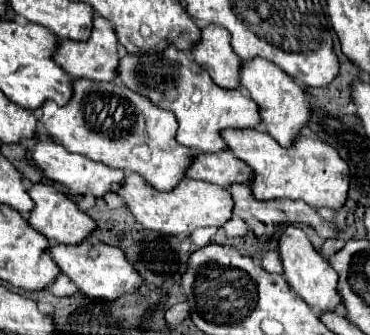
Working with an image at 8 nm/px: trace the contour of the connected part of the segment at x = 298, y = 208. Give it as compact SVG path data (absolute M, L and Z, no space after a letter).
M234 183L230 189L230 195L234 199L234 215L240 217L258 237L270 237L274 235L278 229L276 225L282 225L282 223L306 223L306 225L312 225L316 229L316 233L322 237L322 239L330 239L334 237L334 225L324 221L322 217L316 215L316 211L302 203L302 201L290 201L290 199L274 199L274 201L258 201L250 195L250 187L244 185L244 183Z

